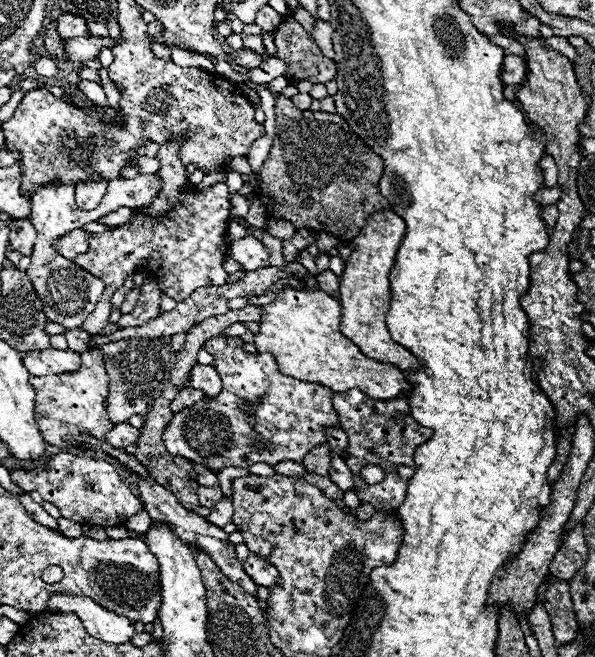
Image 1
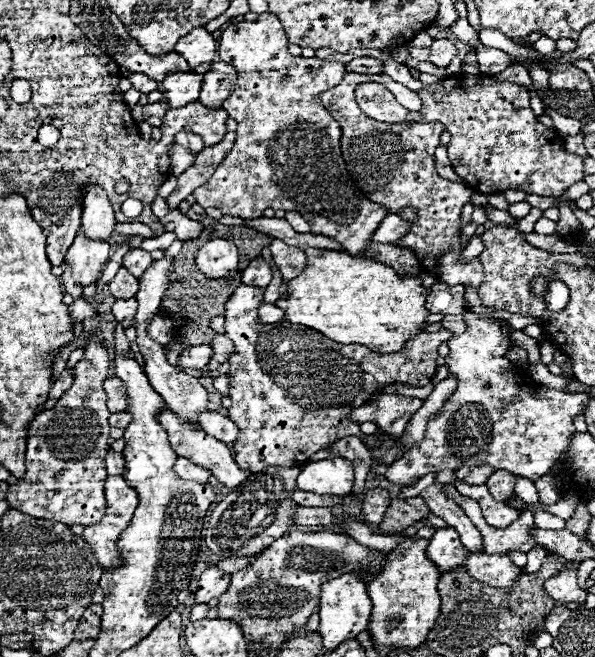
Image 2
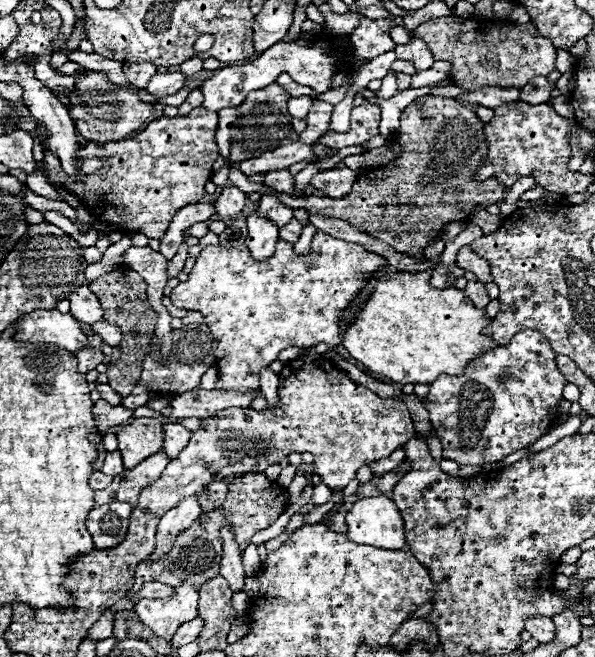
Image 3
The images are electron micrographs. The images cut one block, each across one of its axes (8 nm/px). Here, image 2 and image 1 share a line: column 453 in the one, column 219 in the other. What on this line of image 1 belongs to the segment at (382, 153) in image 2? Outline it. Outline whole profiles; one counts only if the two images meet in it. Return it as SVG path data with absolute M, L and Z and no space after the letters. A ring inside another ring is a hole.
M172 136L156 154L156 160L160 162L156 176L162 180L162 188L156 198L140 210L140 214L150 220L130 220L108 232L92 234L88 238L88 252L74 258L80 268L104 282L100 302L82 325L90 335L98 334L106 327L106 320L111 315L110 296L134 272L152 272L160 292L178 302L186 300L196 288L220 286L228 278L222 262L230 248L226 242L228 216L232 208L228 198L230 190L224 182L216 182L204 192L198 192L196 186L190 184L190 176L178 156L184 140L188 140L188 136Z

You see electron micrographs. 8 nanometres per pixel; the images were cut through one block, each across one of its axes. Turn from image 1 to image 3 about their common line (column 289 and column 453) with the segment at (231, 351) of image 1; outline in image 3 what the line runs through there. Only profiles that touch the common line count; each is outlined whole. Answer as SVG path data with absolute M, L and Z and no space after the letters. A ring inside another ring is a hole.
M524 330L518 332L506 346L498 346L470 360L462 376L440 376L430 384L430 392L422 398L422 402L430 412L432 426L440 426L436 428L436 436L444 446L442 456L458 462L460 466L482 466L486 462L504 460L508 454L524 450L544 436L558 420L558 404L562 400L564 386L566 378L556 366L556 352L550 348L548 340L538 330Z

